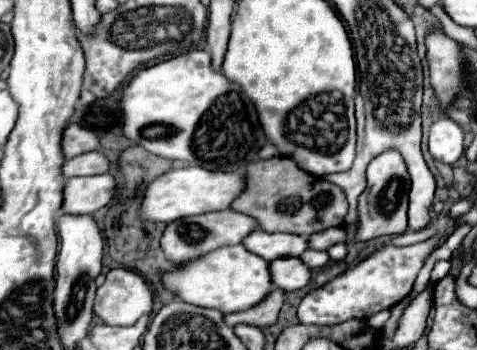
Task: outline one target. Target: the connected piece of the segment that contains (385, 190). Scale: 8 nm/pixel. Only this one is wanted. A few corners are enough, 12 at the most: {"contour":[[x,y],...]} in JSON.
{"contour":[[397,149],[367,167],[357,239],[407,231],[409,173]]}

